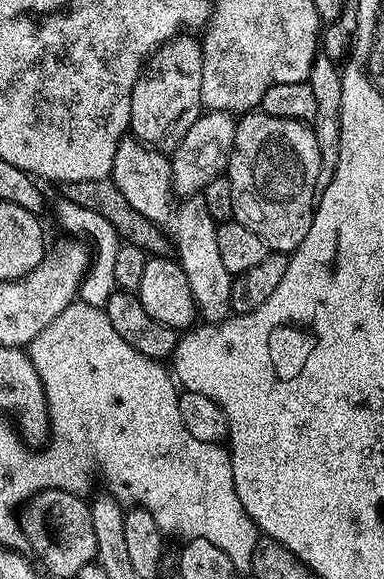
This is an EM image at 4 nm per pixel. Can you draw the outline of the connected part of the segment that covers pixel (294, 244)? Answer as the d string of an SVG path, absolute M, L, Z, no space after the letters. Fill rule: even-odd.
M263 112L245 113L239 122L234 130L236 139L232 145L232 155L228 158L226 171L230 188L234 188L233 219L250 228L254 236L266 243L269 251L291 255L293 250L300 247L302 240L306 240L306 232L310 232L312 215L318 205L320 154L315 132L311 125L275 118Z

